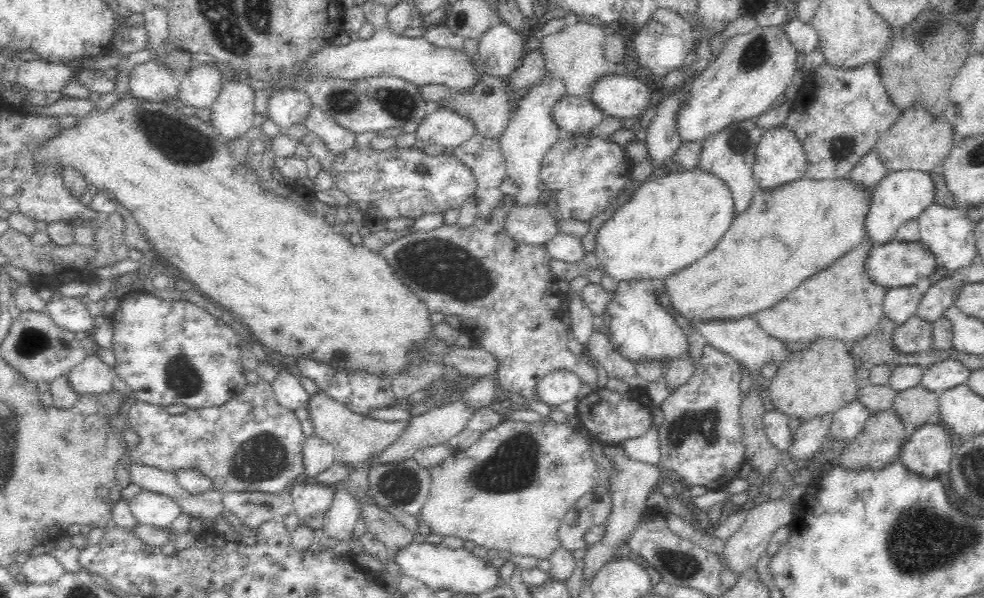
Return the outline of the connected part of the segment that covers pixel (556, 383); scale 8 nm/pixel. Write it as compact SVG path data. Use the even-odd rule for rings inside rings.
M554 368L538 381L535 389L538 394L536 399L556 407L577 398L582 386L582 379L575 372L567 368Z

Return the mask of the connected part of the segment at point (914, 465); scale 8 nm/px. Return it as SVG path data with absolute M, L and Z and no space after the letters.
M927 421L908 433L903 444L899 458L903 460L906 468L922 476L936 476L949 470L954 447L952 447L952 430L944 423L928 423Z

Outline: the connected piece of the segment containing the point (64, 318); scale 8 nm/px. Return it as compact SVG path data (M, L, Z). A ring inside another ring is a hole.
M60 292L47 303L46 313L60 328L73 333L88 332L96 326L86 303L76 297L66 297Z

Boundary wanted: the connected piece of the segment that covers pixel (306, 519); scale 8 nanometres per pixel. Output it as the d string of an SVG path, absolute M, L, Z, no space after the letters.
M297 481L290 488L293 496L293 510L300 525L308 525L313 529L323 526L325 512L332 506L337 493L337 486L322 484L304 484Z

